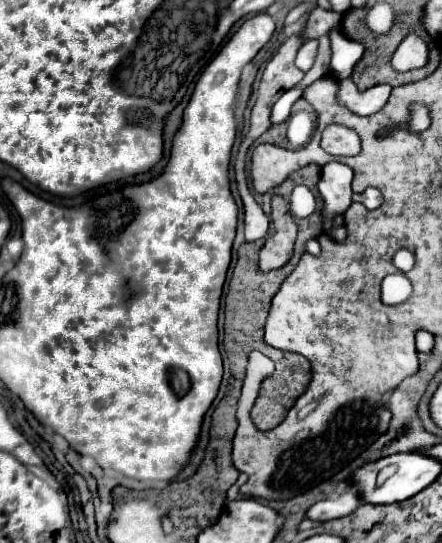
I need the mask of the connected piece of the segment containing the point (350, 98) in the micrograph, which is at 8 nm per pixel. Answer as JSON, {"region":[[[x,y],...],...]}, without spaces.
{"region":[[[349,79],[339,81],[339,99],[345,103],[353,113],[357,115],[373,115],[381,111],[389,99],[391,87],[381,85],[381,87],[371,87],[367,91],[359,91],[355,83]]]}

